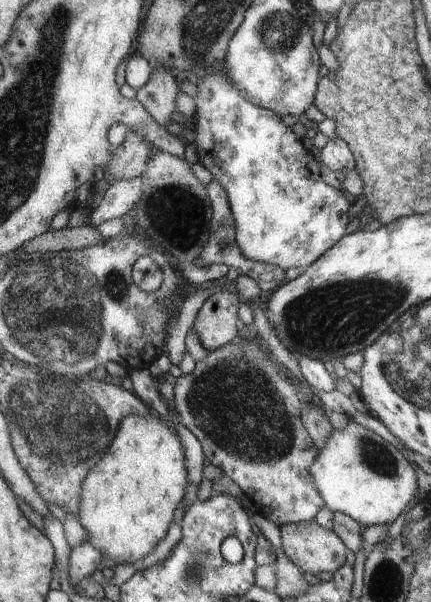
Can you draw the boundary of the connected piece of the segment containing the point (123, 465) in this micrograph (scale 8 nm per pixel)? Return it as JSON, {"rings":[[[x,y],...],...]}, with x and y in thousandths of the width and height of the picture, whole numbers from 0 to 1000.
{"rings":[[[364,683],[295,689],[258,749],[193,806],[188,869],[211,885],[206,902],[244,912],[271,935],[327,932],[401,879],[406,846],[420,839],[439,802],[434,743],[401,706],[378,699]]]}

